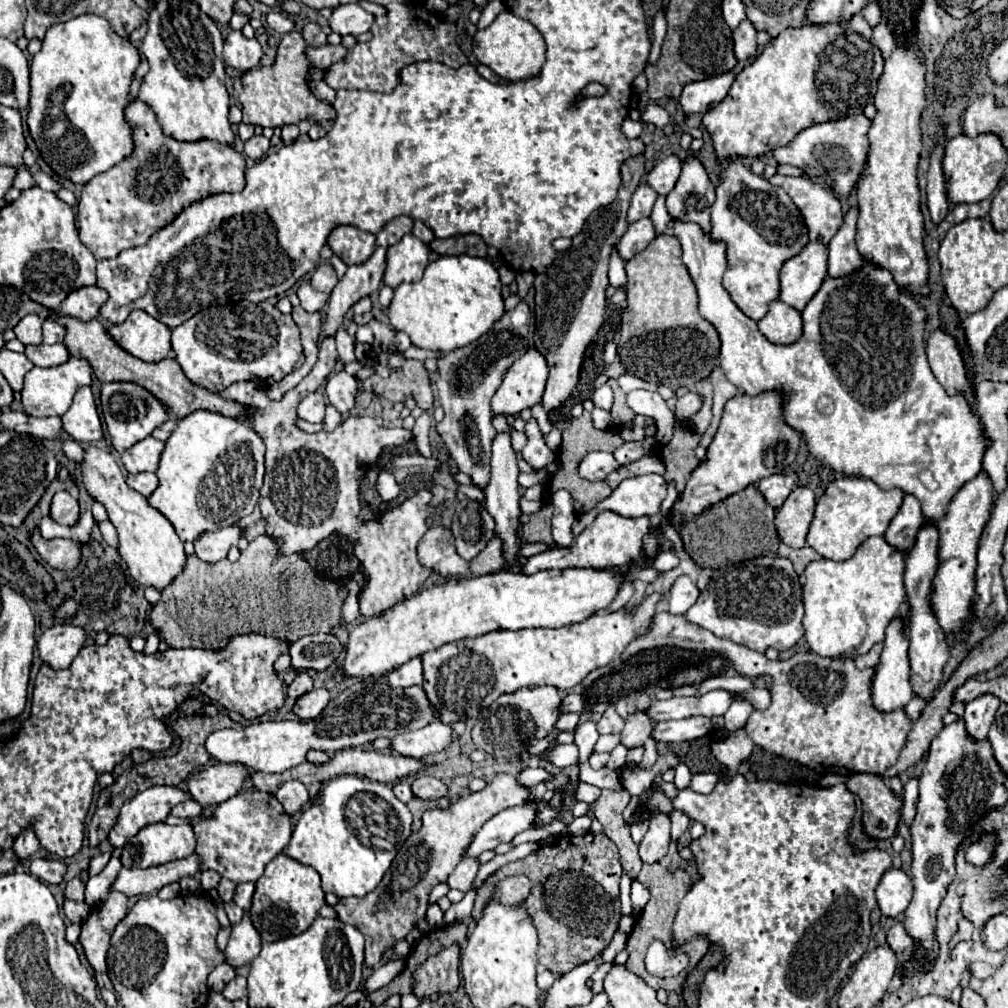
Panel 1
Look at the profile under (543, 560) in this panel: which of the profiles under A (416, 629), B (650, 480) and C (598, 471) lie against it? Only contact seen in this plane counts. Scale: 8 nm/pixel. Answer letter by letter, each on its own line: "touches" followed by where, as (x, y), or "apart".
A: touches (558, 568)
B: touches (623, 515)
C: apart

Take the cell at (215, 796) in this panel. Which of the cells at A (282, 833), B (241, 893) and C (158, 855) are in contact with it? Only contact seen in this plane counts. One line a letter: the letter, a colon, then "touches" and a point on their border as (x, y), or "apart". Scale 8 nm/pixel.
A: touches (223, 801)
B: apart
C: apart

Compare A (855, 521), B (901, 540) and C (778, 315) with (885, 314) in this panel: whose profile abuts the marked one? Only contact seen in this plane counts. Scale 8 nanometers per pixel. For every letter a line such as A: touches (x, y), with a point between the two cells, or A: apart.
A: touches (874, 481)
B: touches (919, 502)
C: touches (781, 343)

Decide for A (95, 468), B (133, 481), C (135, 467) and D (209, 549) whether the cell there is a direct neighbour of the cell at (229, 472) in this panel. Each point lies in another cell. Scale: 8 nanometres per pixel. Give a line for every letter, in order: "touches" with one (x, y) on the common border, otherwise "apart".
A: touches (166, 519)
B: touches (157, 487)
C: touches (159, 457)
D: touches (214, 530)

